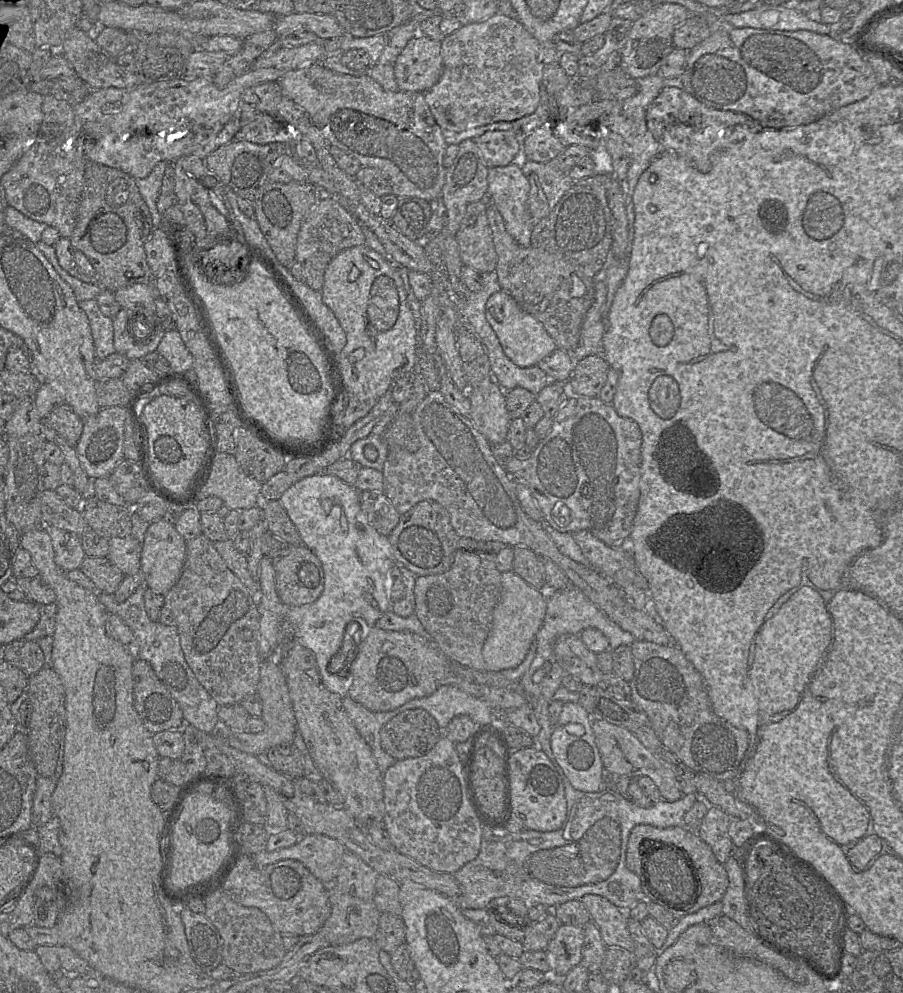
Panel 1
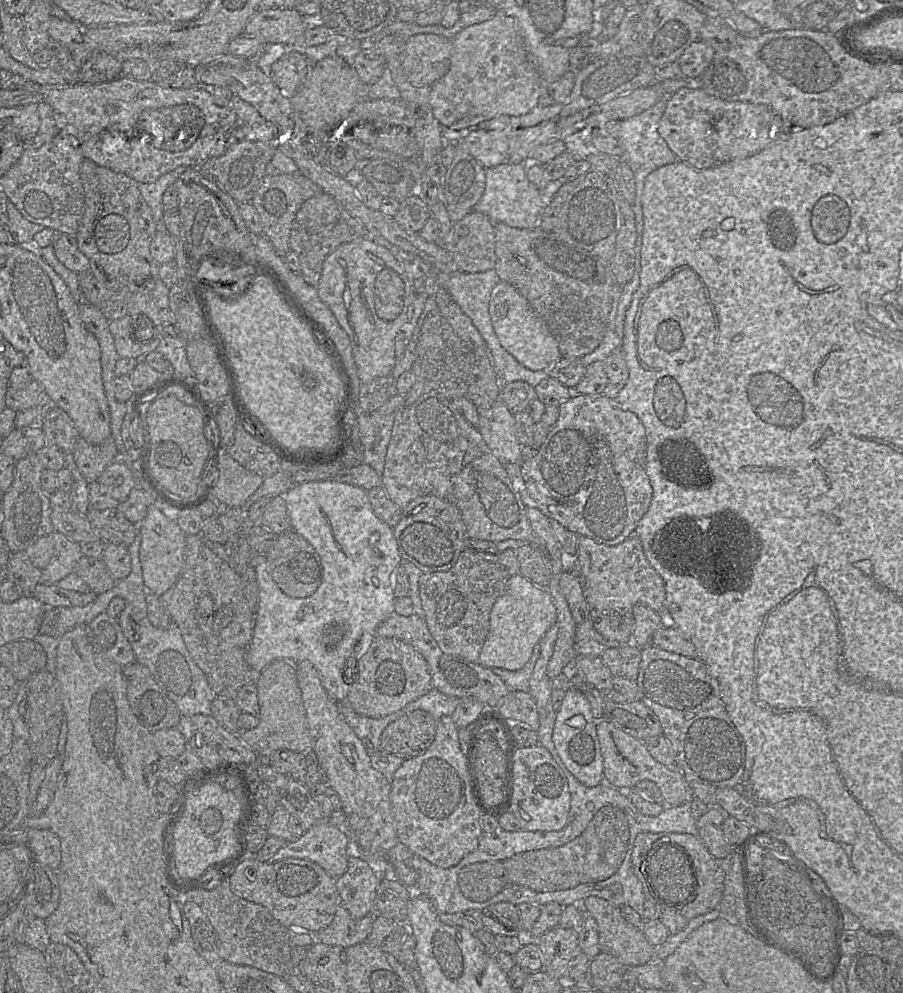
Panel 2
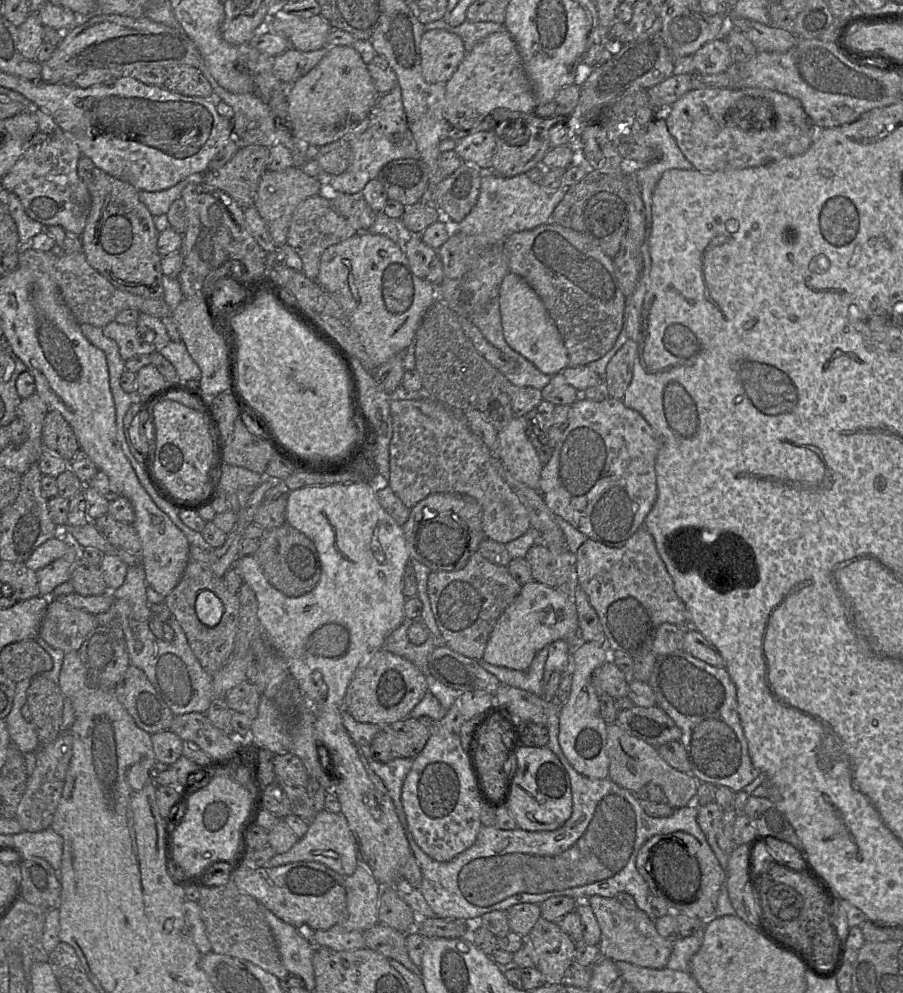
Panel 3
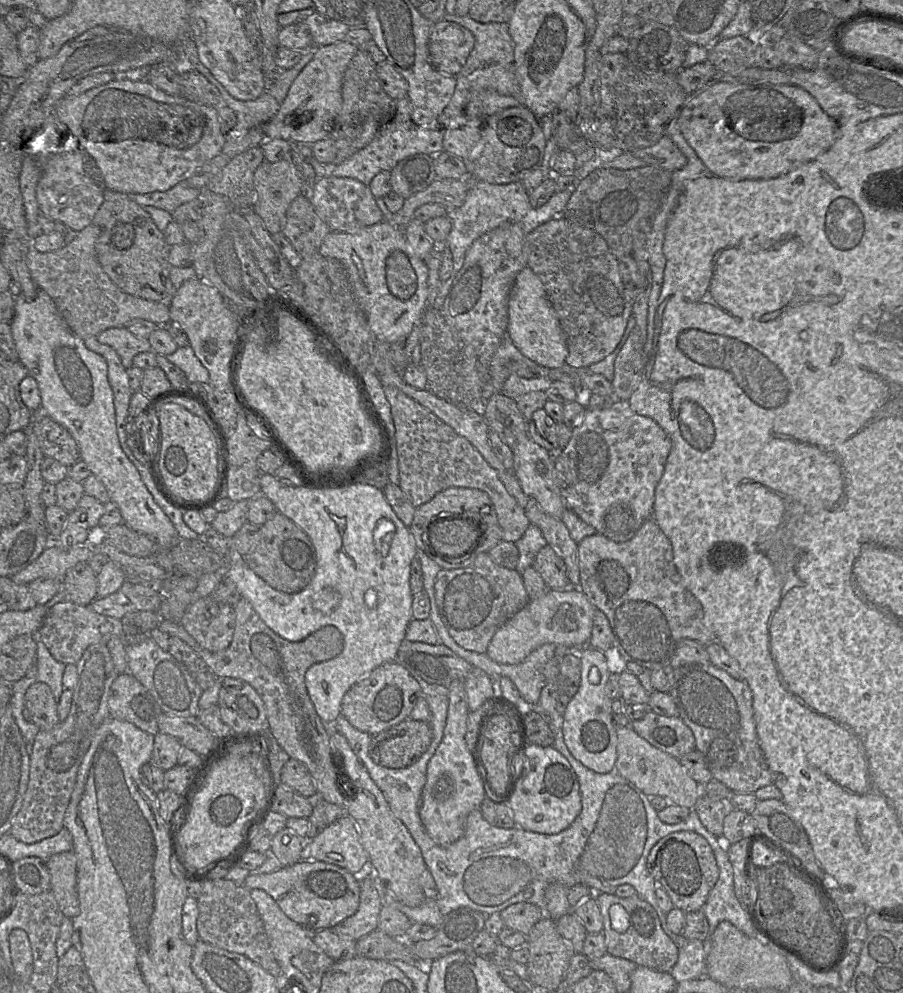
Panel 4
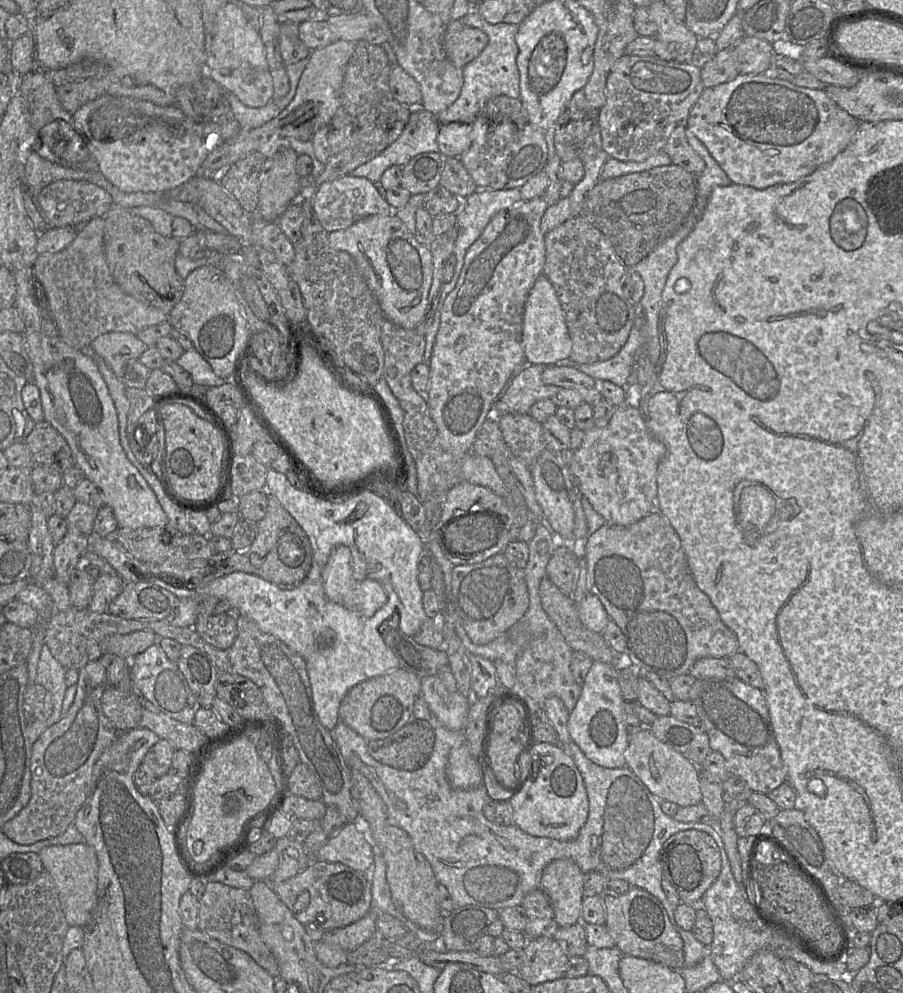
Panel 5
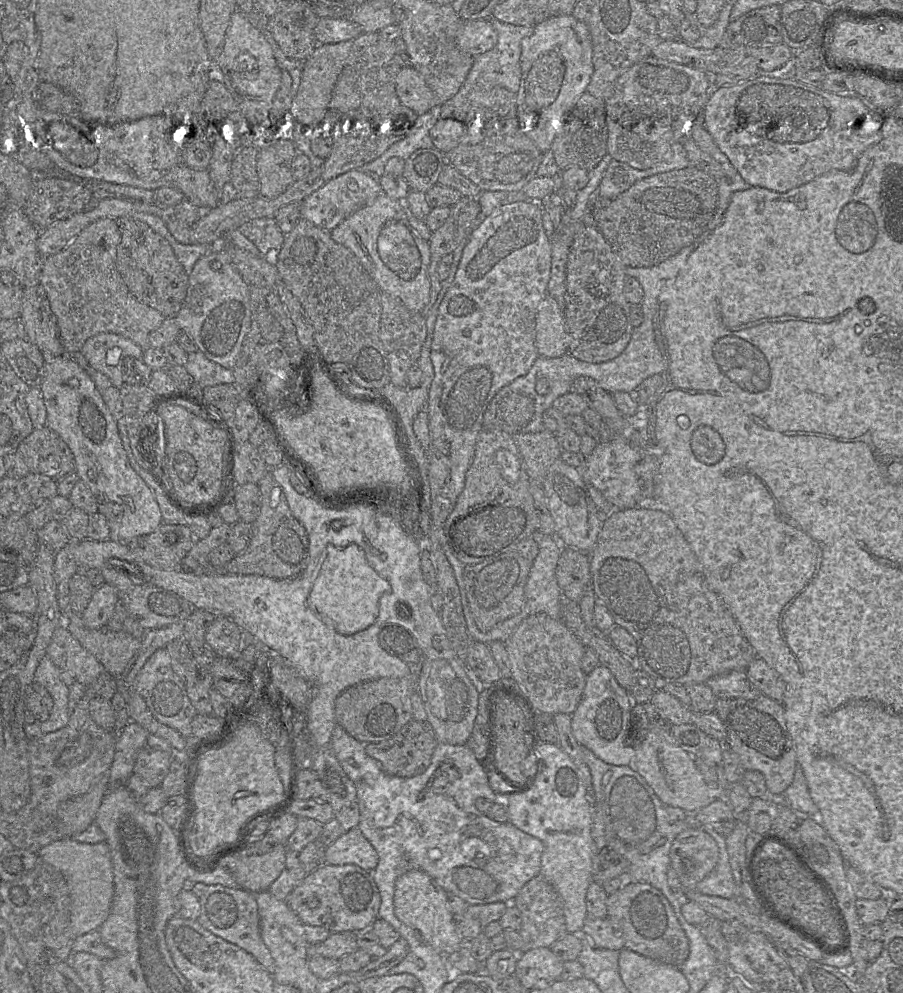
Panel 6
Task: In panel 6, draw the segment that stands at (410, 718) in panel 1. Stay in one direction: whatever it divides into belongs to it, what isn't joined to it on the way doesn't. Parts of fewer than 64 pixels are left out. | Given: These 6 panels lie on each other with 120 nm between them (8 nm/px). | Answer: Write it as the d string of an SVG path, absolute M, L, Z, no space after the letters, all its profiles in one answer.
M410 720L391 738L365 744L365 753L374 759L387 774L396 777L410 778L420 775L429 767L438 739L428 722Z

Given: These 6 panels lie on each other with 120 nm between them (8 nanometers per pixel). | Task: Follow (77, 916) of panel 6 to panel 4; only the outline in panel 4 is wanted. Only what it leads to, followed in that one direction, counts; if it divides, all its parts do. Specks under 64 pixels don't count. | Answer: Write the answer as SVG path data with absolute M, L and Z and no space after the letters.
M73 851L52 855L46 862L51 876L51 890L63 915L76 917L79 912L77 893L77 858Z

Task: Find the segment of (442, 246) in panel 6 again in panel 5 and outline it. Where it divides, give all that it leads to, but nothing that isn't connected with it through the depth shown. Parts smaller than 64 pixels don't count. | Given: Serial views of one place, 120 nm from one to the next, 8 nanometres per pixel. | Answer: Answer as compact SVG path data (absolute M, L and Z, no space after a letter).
M455 225L455 227L428 243L428 247L432 255L432 282L428 295L428 309L422 320L415 327L416 332L420 335L425 335L426 330L433 321L433 316L439 302L443 285L443 267L449 256L453 253L457 236L458 229Z

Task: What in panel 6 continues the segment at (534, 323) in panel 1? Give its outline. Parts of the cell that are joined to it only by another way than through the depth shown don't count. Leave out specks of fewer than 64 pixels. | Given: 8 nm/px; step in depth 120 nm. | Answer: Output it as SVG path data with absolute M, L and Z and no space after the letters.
M549 294L542 300L536 317L535 345L540 357L560 357L569 351L565 313Z

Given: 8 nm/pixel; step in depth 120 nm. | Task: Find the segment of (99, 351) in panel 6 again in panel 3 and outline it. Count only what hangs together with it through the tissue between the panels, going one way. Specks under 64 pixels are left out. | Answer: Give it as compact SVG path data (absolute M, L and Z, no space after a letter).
M112 321L103 327L103 333L117 343L124 361L136 355L150 355L157 351L153 344L155 332L147 331L141 334L137 325L123 325Z

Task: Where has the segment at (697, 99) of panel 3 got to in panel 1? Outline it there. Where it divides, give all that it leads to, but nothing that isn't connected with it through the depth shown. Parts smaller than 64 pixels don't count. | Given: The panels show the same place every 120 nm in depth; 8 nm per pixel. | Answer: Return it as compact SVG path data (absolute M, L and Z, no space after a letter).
M665 86L646 111L649 131L664 151L671 151L706 173L711 170L712 155L760 132L763 127L750 116L707 107L680 87Z

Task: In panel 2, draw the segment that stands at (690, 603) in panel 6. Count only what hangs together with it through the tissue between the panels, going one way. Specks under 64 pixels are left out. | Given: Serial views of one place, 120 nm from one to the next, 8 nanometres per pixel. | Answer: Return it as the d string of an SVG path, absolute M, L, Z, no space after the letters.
M635 531L622 543L615 546L598 543L590 537L579 536L577 555L574 558L575 573L581 579L591 621L597 632L605 639L616 641L619 644L627 644L629 642L634 625L633 607L636 604L644 604L661 616L666 616L668 620L668 611L665 608L665 583L649 563Z

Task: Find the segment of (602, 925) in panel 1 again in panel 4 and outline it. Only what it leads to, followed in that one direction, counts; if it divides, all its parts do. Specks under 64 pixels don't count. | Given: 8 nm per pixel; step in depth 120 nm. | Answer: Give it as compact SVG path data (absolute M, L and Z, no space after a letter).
M610 893L594 895L603 918L606 953L660 972L670 972L678 959L679 948L664 932L656 910L637 894L621 898Z

